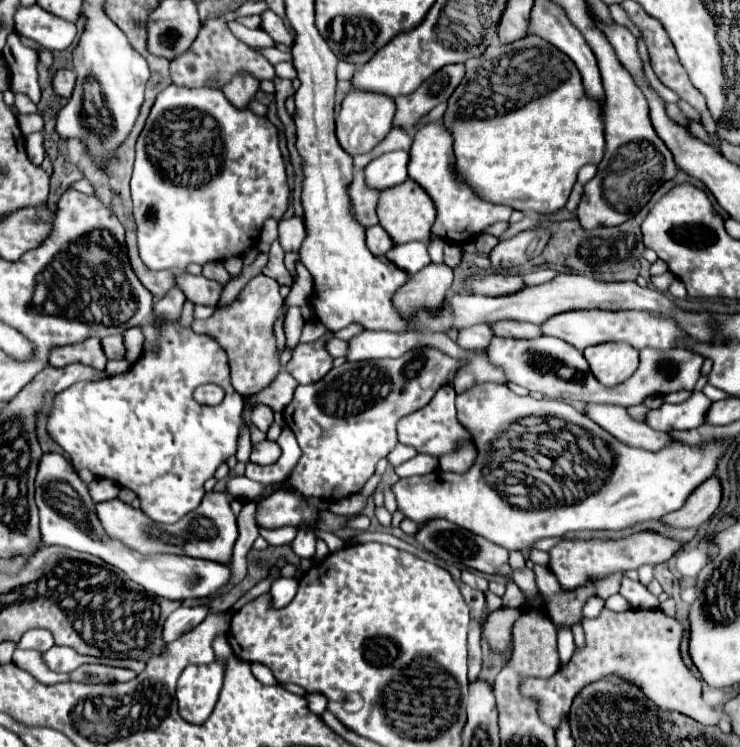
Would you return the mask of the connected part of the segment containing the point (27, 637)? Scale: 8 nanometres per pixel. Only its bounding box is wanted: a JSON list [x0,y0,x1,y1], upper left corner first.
[17,629,53,653]

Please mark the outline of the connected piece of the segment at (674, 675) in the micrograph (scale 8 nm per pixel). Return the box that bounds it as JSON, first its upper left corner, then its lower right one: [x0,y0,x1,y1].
[519,609,719,729]

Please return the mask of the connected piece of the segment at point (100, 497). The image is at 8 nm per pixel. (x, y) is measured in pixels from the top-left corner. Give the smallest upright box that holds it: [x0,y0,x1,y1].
[89,479,119,503]

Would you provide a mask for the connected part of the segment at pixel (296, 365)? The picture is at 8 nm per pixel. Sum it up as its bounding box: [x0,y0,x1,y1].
[287,333,333,385]

